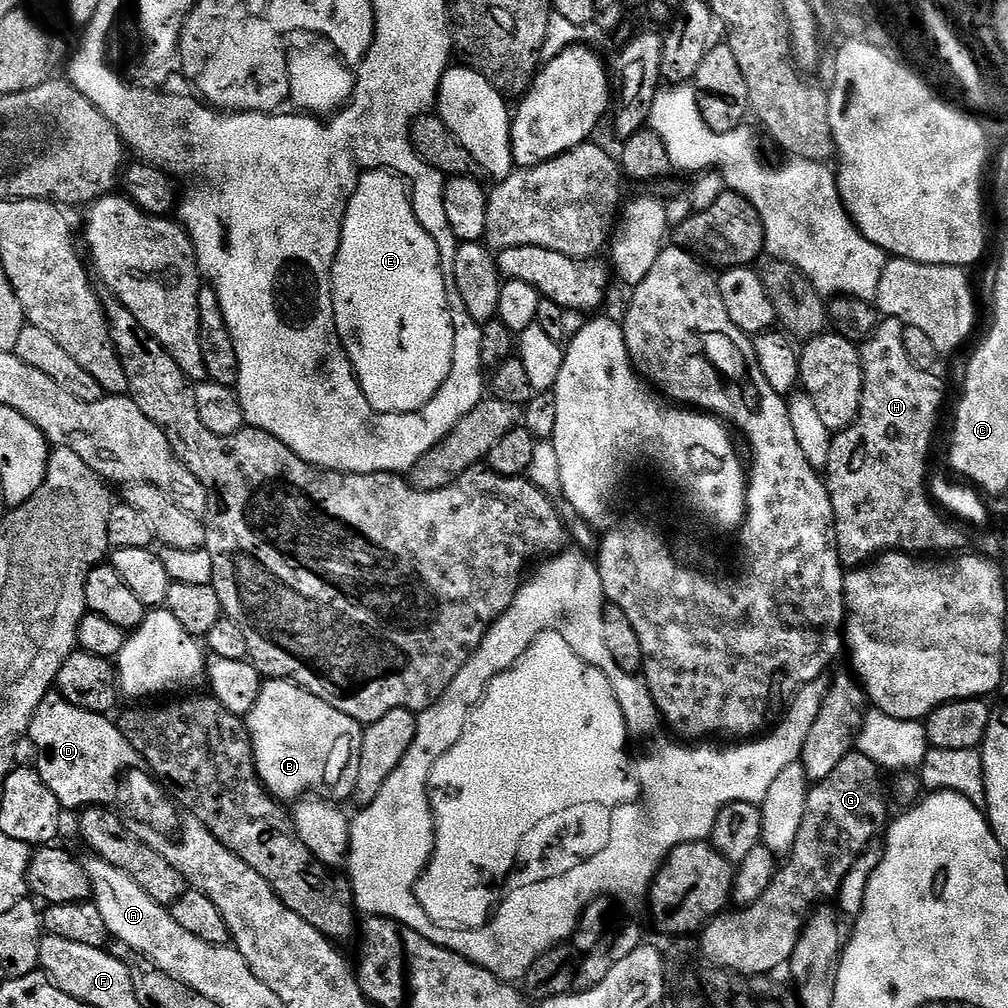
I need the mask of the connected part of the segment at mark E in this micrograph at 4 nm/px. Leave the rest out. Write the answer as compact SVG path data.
M386 168L361 172L346 210L340 249L332 262L332 297L340 341L348 351L348 360L363 393L379 412L418 412L449 377L454 362L456 327L440 262L434 238L421 226L412 209L409 185Z

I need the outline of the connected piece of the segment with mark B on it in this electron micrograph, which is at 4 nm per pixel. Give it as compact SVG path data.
M268 678L261 683L258 702L254 710L248 712L246 723L260 780L277 800L295 802L315 794L333 802L344 802L347 796L349 799L355 793L364 728L354 718L342 714L342 710L330 706L330 702L318 698L293 680Z

